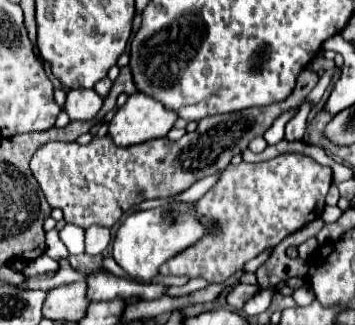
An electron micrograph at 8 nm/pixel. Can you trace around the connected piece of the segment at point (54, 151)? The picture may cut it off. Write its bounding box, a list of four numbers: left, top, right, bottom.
[31,69,318,229]

